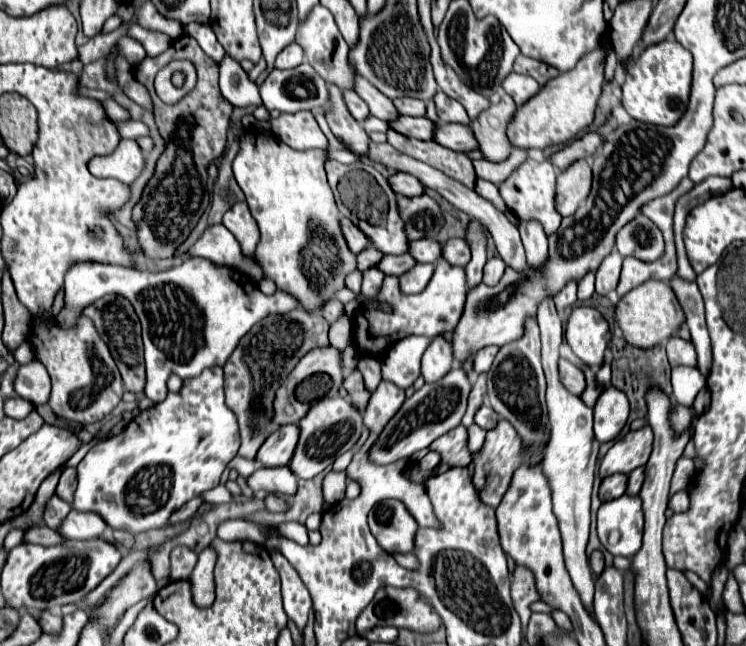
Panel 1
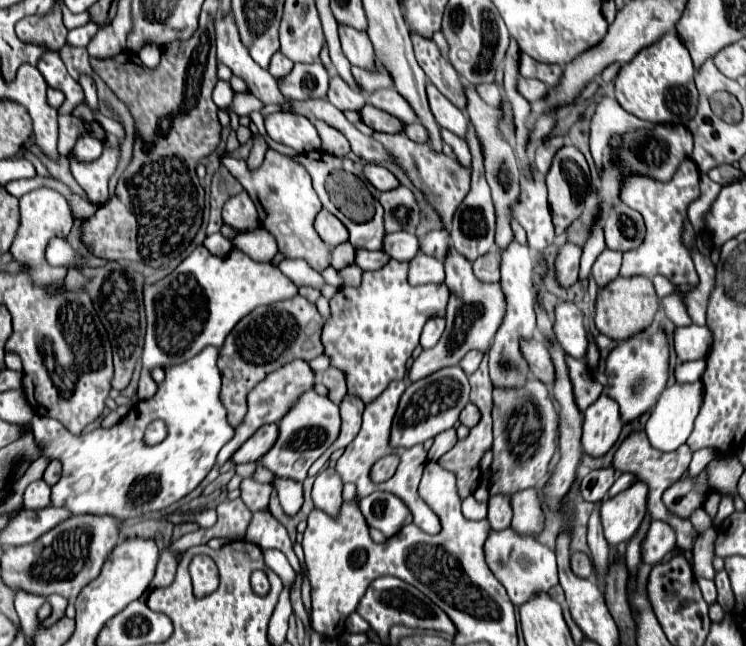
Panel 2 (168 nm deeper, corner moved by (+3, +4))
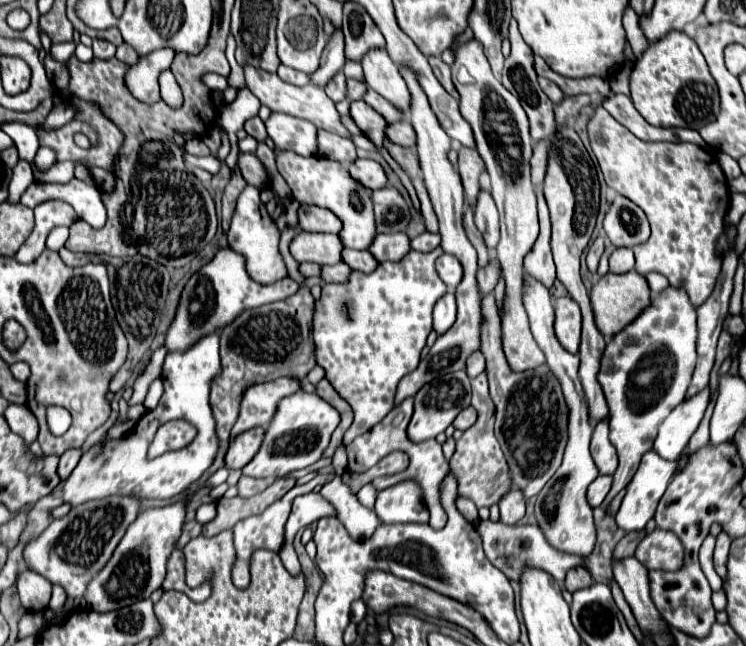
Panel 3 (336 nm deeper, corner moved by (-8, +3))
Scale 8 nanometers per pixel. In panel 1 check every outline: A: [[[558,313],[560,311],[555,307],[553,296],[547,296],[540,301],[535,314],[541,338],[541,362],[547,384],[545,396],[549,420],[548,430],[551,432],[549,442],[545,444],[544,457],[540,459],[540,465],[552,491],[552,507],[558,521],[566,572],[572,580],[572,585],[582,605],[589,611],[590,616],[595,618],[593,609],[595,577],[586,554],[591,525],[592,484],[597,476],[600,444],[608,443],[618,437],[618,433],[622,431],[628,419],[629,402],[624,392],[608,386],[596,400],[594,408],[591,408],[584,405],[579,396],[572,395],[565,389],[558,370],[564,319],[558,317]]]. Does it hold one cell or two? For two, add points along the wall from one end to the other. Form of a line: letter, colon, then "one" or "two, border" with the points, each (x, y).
A: two, border (593, 408), (592, 432), (594, 439), (599, 444)

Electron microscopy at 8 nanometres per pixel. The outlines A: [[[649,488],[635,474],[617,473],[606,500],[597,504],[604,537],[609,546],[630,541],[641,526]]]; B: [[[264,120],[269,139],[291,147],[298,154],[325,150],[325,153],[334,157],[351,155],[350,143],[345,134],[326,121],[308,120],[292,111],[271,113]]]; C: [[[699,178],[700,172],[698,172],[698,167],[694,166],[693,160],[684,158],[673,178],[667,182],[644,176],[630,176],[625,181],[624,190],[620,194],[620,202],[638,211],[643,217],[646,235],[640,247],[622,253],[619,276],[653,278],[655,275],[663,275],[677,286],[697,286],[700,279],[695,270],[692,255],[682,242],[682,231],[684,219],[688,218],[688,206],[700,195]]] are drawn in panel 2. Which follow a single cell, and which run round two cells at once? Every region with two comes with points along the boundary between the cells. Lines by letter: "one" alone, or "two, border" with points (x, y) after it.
A: two, border (638, 478), (626, 489), (607, 497)
B: two, border (313, 121), (320, 137), (322, 149)
C: one

